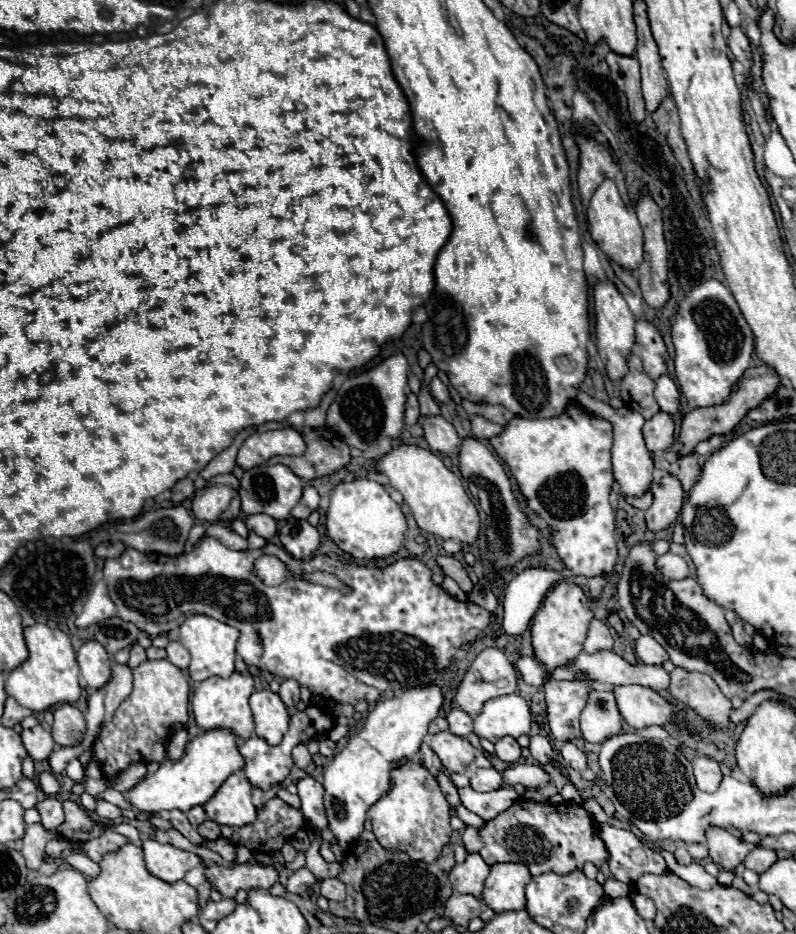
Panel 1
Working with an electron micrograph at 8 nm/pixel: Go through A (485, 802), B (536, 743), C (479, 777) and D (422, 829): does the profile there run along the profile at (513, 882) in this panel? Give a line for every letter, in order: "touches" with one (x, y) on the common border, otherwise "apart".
A: apart
B: apart
C: apart
D: apart

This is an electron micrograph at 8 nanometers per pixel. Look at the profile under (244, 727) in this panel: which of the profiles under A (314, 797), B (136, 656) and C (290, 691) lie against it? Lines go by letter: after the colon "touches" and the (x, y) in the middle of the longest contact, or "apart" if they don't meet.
A: apart
B: apart
C: apart

